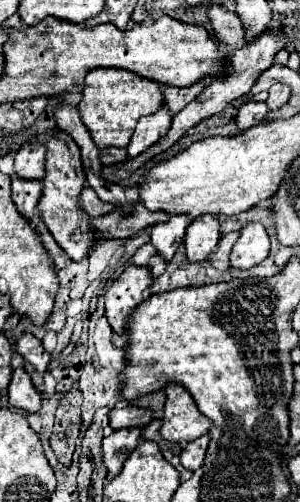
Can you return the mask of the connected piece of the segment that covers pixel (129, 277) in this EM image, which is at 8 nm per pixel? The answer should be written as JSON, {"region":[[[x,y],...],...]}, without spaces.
{"region":[[[127,266],[125,272],[113,282],[113,286],[105,292],[105,316],[113,328],[113,332],[123,334],[127,322],[135,310],[143,302],[145,290],[151,286],[151,274],[147,266]]]}

